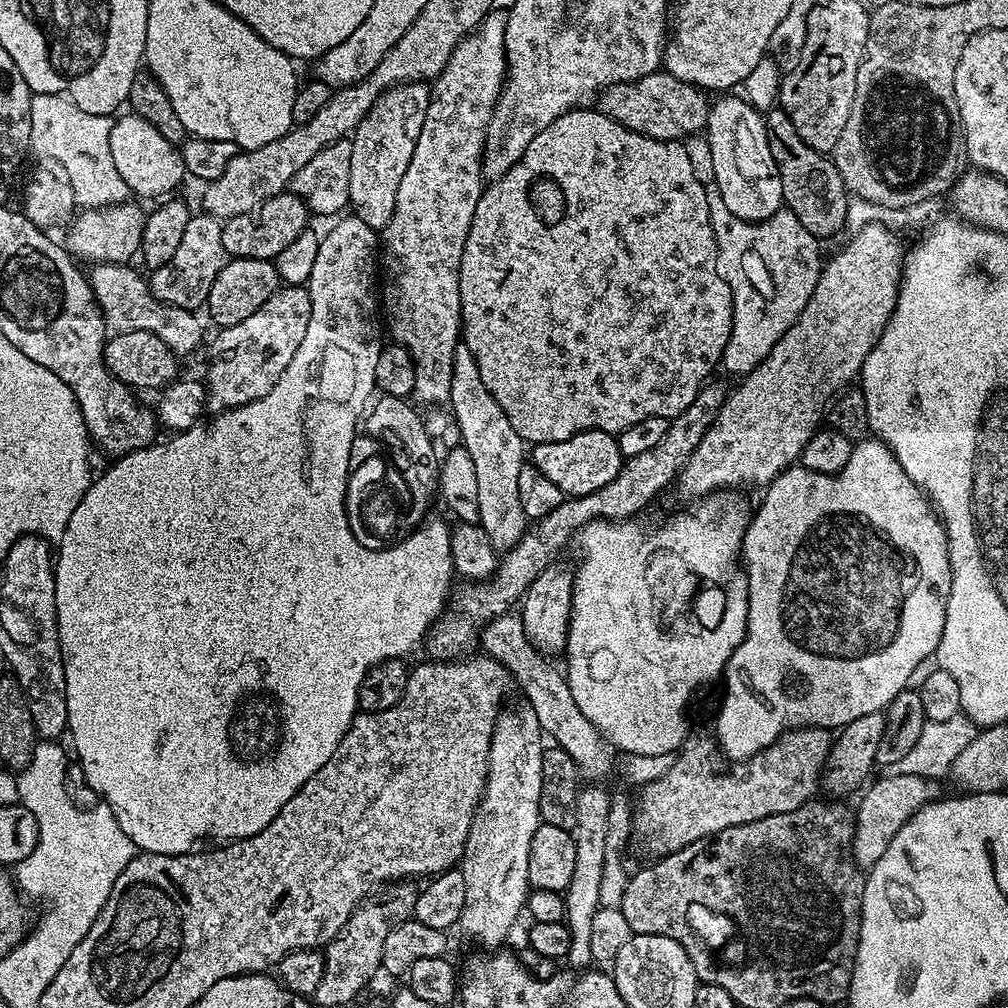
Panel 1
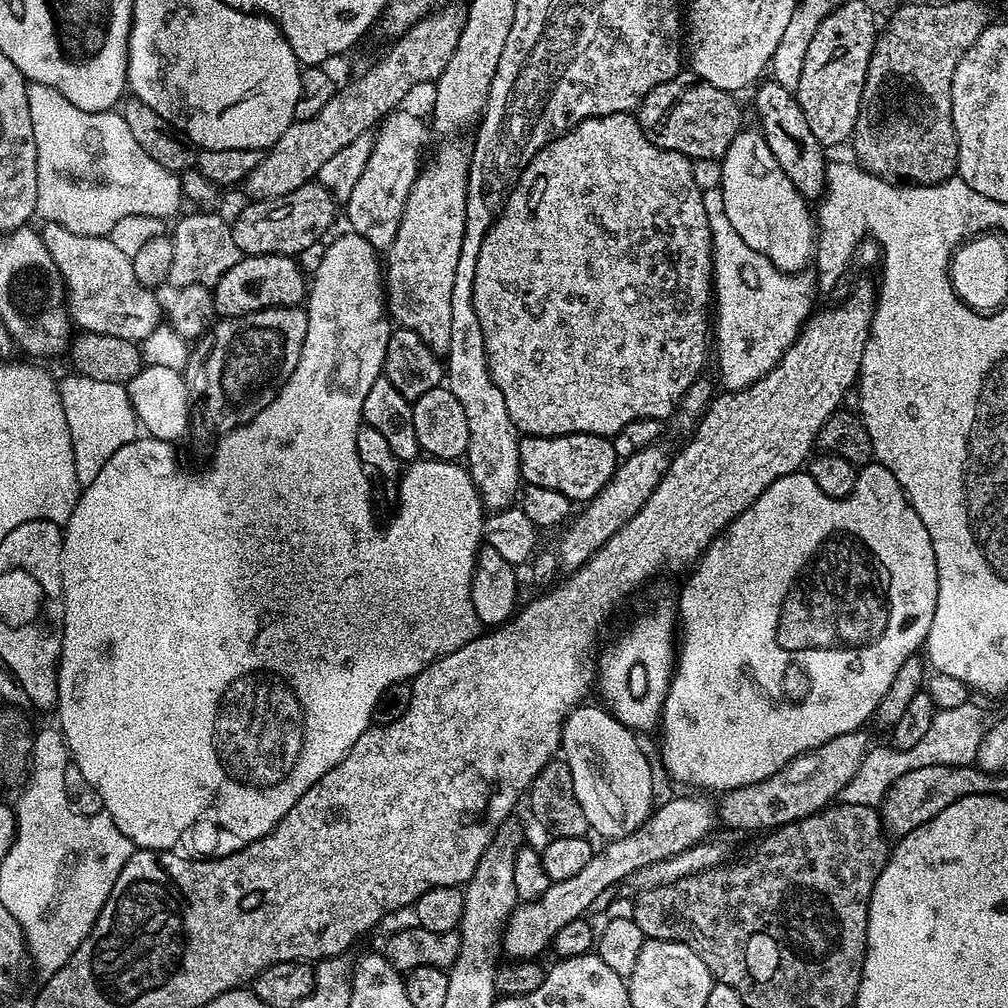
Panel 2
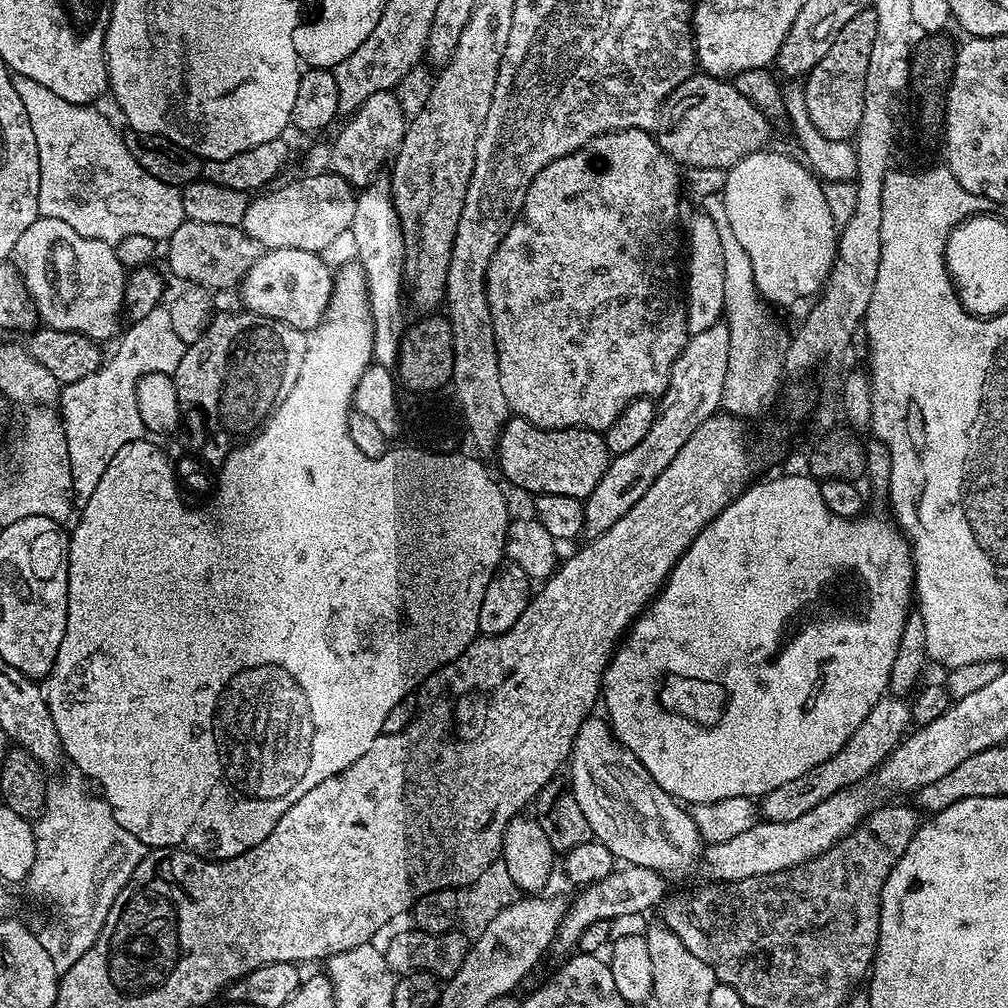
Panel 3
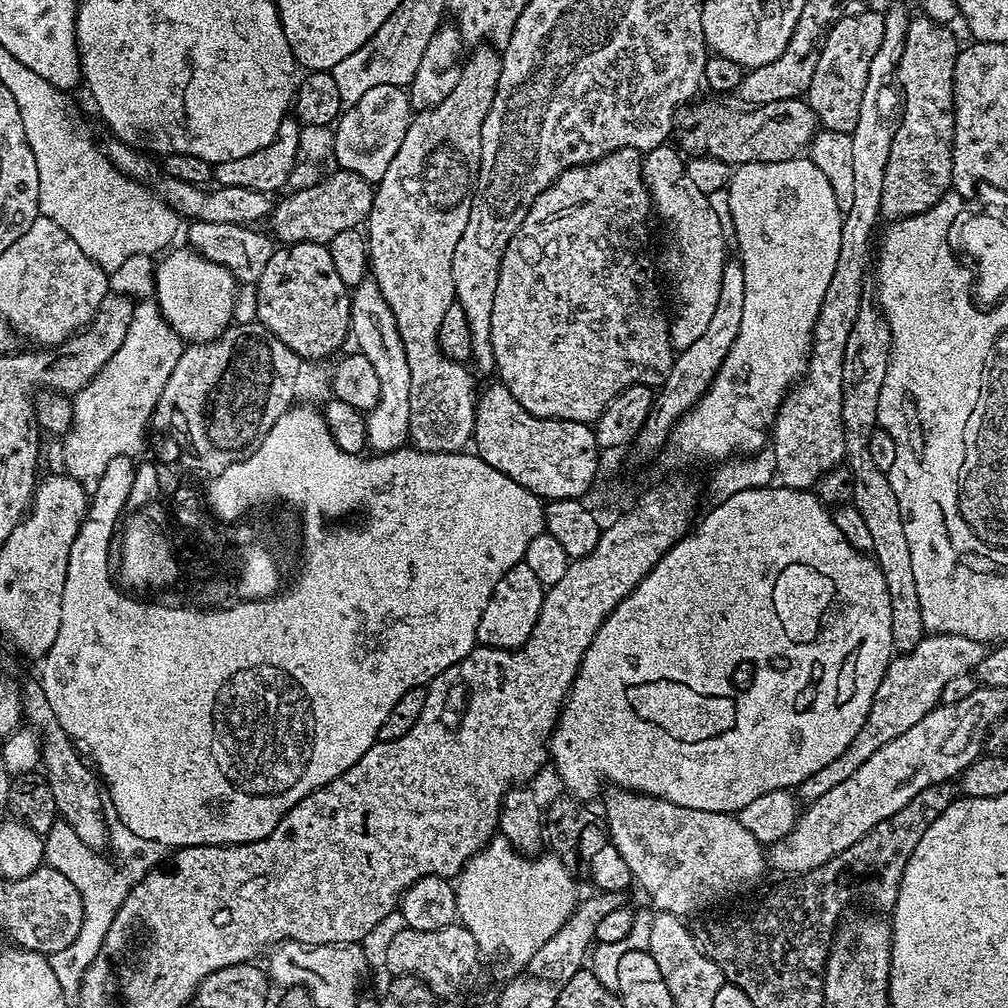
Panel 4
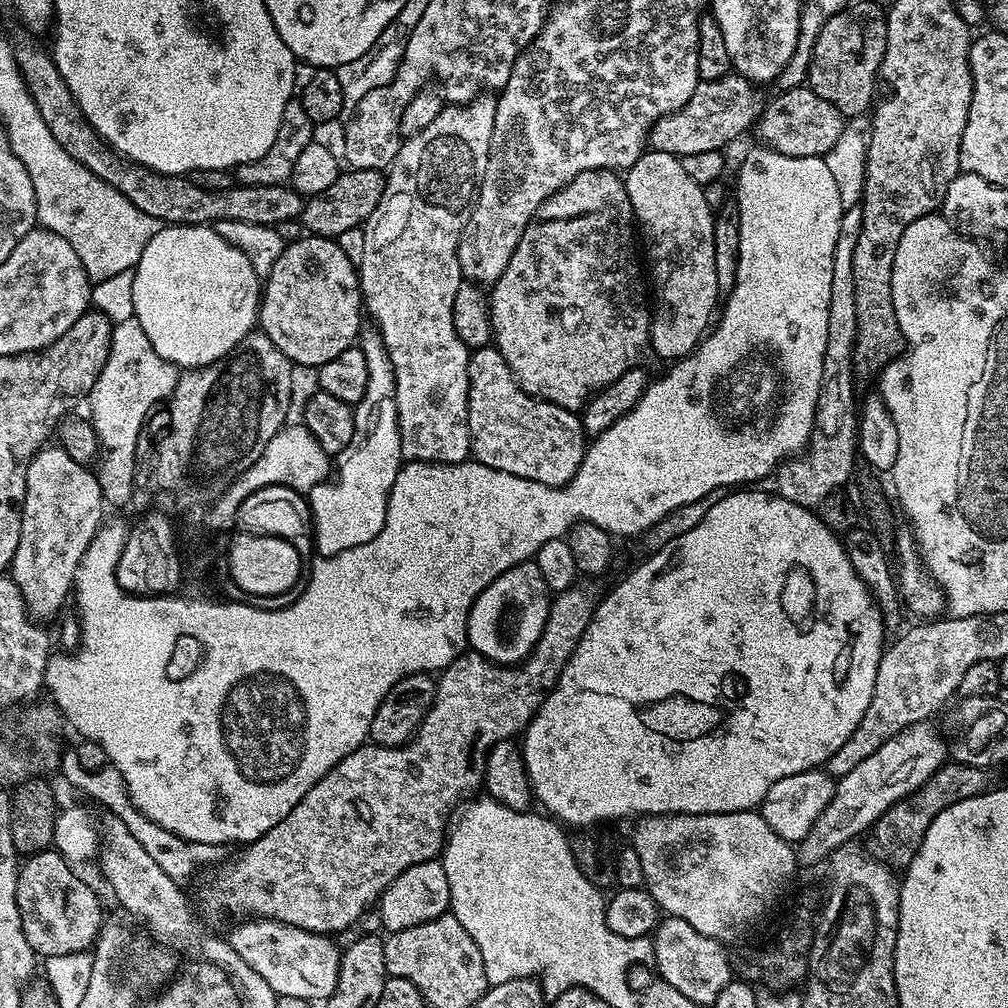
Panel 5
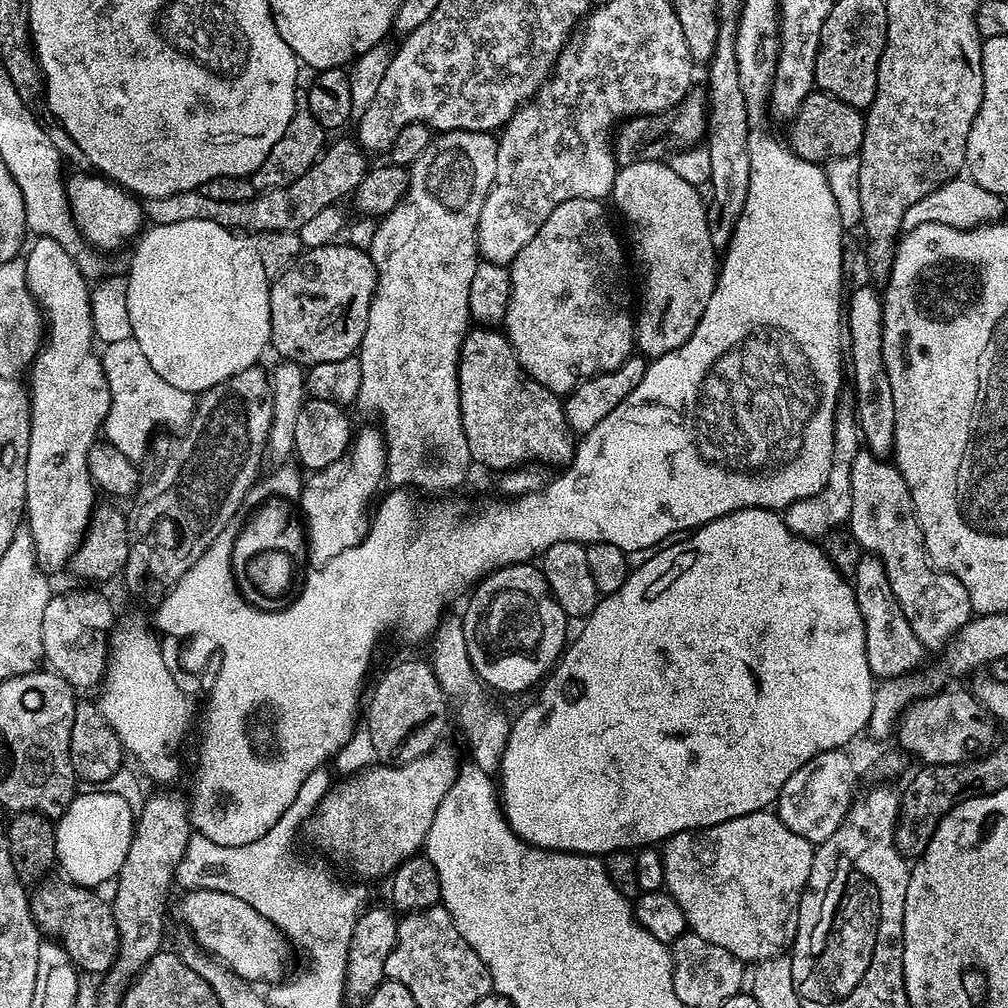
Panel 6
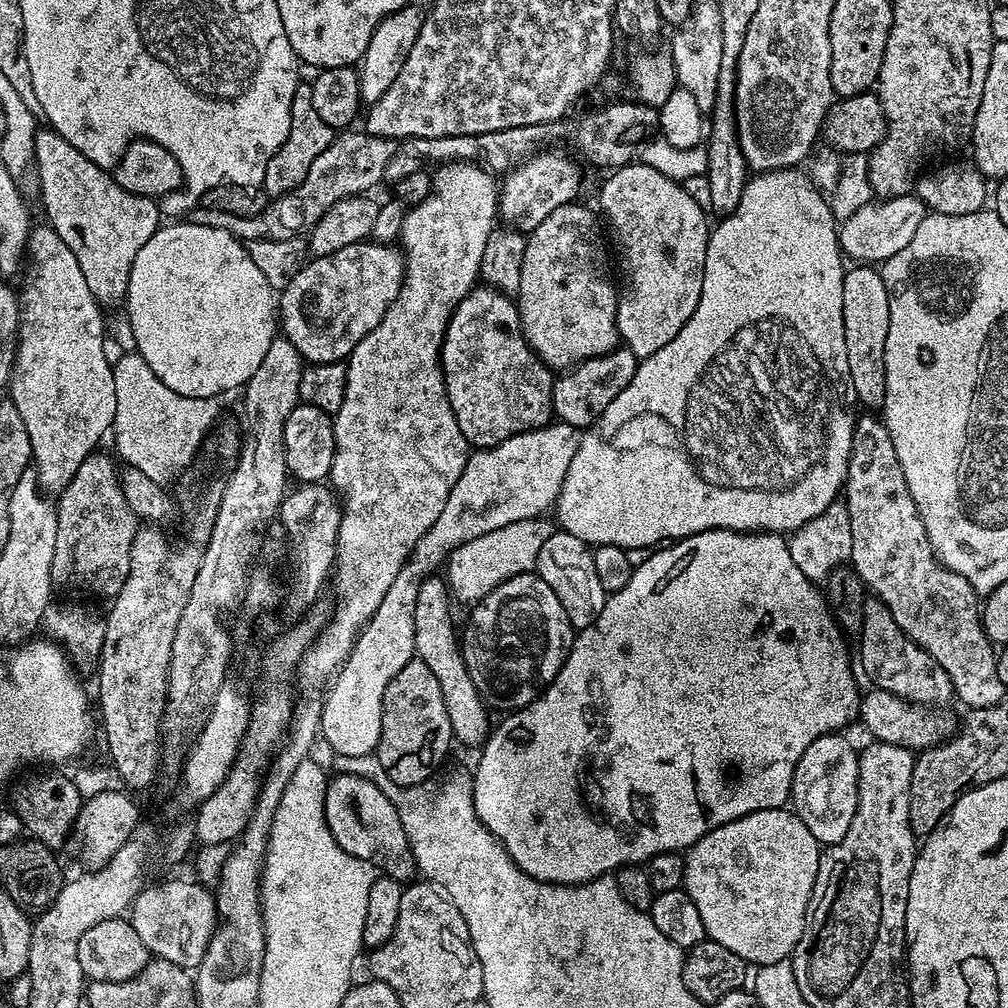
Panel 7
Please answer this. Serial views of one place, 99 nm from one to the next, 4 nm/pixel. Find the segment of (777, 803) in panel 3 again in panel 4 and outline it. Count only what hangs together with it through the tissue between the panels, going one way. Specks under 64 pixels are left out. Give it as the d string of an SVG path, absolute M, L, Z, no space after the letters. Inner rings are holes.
M933 632L926 634L922 642L914 646L914 650L893 658L888 663L883 682L878 686L862 730L858 730L854 742L850 742L850 746L846 746L846 750L842 750L842 754L838 754L838 758L830 762L830 766L822 766L818 774L810 774L810 778L800 783L799 799L811 802L822 798L822 794L834 790L834 786L841 782L846 782L846 778L850 778L850 774L854 774L854 770L858 770L858 766L862 766L862 762L866 762L870 754L874 754L874 750L886 746L886 742L898 738L898 734L906 734L906 730L910 730L914 722L922 722L922 718L926 718L926 714L930 714L930 710L940 704L940 695L946 682L950 682L950 678L958 678L958 674L976 669L978 662L982 662L985 651L986 645L980 640L966 638L962 634Z

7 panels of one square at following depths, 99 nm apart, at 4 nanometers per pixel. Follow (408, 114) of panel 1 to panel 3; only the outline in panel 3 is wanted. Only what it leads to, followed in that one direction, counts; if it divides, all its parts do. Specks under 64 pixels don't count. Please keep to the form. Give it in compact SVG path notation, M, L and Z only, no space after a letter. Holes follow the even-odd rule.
M377 178L367 188L359 189L354 206L354 222L350 229L356 247L358 263L366 274L370 294L370 314L374 322L372 359L377 364L395 369L400 339L404 337L406 319L400 301L400 284L406 280L406 237L392 201L392 185L387 179Z

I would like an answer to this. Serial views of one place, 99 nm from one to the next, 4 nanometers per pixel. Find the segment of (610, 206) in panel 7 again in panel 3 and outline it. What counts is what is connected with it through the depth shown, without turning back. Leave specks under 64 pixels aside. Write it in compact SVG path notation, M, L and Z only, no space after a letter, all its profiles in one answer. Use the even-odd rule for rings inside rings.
M696 210L686 220L686 322L691 335L696 335L714 326L724 316L724 295L726 294L726 262L722 258L722 238L718 238L718 226L714 226L714 218L707 216L702 210Z

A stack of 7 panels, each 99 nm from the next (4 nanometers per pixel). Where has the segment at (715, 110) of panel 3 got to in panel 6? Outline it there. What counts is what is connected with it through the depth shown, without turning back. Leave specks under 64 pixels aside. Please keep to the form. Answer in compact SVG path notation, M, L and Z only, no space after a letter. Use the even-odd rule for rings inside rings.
M814 90L802 102L798 114L787 125L786 143L795 156L824 166L844 156L856 156L859 153L865 119L865 113L861 109L842 102L829 92Z

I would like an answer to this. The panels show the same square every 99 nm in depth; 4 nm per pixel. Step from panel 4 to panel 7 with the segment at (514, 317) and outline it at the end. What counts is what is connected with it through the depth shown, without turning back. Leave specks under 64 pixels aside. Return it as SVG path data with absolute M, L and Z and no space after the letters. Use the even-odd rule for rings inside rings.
M580 203L563 204L558 206L558 210L546 214L536 229L527 233L526 254L522 258L518 307L524 341L536 357L553 370L574 368L584 360L612 352L621 343L620 331L616 325L618 288L617 285L612 285L612 276L608 273L610 248L606 243L606 232L601 217Z

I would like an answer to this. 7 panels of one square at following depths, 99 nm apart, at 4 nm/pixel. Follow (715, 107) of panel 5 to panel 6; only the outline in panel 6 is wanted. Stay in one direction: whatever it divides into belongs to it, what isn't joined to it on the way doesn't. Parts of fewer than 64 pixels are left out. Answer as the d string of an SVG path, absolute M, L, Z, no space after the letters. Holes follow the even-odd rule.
M689 91L675 108L655 116L634 116L625 120L614 132L614 155L617 165L664 160L681 148L699 145L708 130L708 98L703 91Z

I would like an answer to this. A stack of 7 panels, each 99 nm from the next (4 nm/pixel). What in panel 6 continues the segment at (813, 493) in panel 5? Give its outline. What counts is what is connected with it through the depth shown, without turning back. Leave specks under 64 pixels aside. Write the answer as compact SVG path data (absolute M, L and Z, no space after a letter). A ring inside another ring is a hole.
M844 390L840 393L840 400L836 403L836 421L834 422L834 458L830 466L828 484L818 490L810 498L795 500L783 513L784 521L798 536L805 538L823 538L834 529L847 525L850 518L850 506L854 503L852 483L850 482L850 466L854 458L862 451L860 427L856 421L856 393Z

